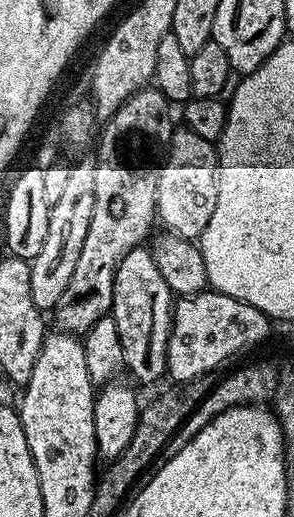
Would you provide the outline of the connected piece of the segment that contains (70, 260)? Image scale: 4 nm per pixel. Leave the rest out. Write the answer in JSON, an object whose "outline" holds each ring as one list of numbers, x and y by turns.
{"outline":[[89,154,81,157,75,165,67,168,67,174,69,178,66,181,66,189,49,214,49,230,45,233,41,254,37,254,37,258,30,261,29,294,33,294,33,306,40,310,56,309,61,301,61,294,68,289,73,270,76,269,77,258,80,257,81,246,84,245,85,234,88,233,89,222,93,217,97,175,95,156]]}

